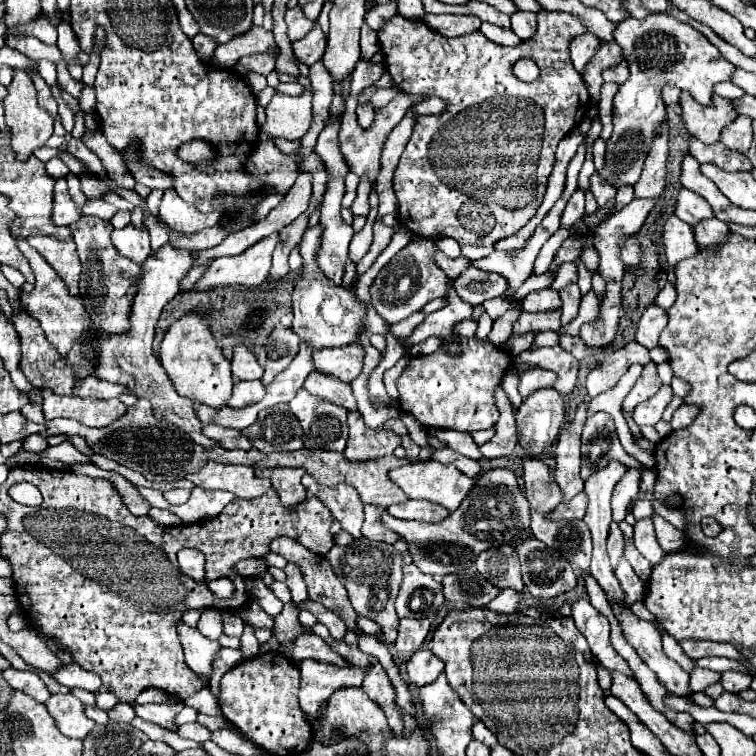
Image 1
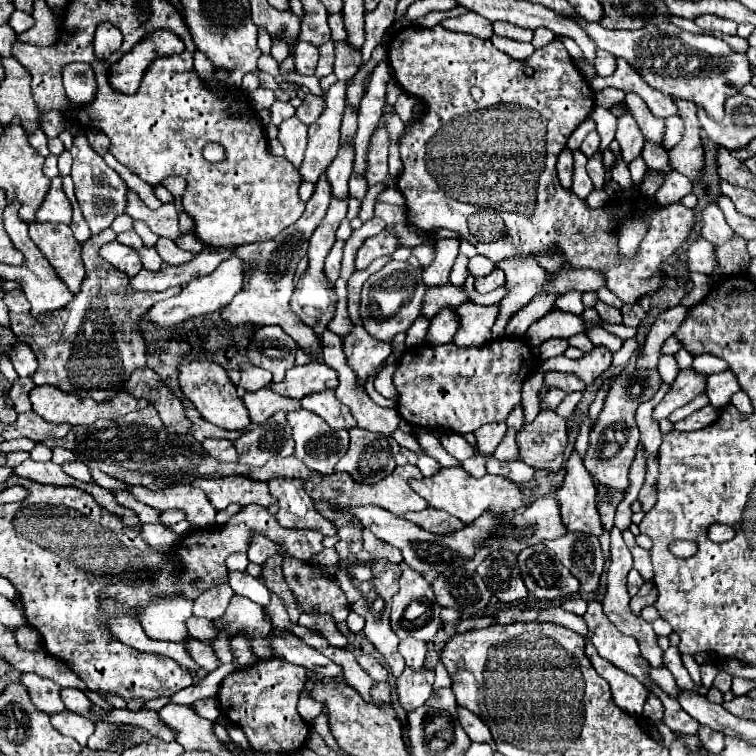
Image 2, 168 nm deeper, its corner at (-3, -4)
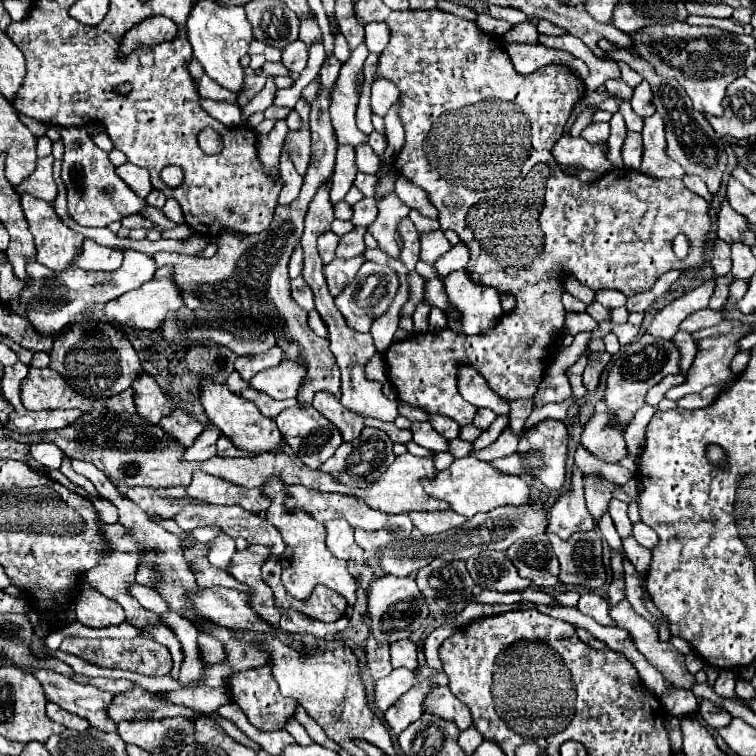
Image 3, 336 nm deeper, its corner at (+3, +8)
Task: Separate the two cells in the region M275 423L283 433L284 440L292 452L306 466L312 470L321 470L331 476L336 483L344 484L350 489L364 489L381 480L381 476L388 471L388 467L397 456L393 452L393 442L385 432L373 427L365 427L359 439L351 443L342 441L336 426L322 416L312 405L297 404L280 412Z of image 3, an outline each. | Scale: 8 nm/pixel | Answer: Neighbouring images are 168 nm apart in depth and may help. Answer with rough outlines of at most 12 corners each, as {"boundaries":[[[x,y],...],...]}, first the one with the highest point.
{"boundaries":[[[312,405],[276,416],[286,444],[312,470],[343,443]],[[365,427],[319,466],[350,489],[381,480],[397,456],[385,432]]]}

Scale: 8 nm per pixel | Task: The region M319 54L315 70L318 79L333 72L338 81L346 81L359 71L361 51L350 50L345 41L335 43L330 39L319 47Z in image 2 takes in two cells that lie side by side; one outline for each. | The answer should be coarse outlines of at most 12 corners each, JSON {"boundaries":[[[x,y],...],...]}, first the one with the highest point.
{"boundaries":[[[335,42],[319,47],[315,75],[319,78],[333,72]],[[335,43],[333,73],[346,81],[359,71],[361,51]]]}

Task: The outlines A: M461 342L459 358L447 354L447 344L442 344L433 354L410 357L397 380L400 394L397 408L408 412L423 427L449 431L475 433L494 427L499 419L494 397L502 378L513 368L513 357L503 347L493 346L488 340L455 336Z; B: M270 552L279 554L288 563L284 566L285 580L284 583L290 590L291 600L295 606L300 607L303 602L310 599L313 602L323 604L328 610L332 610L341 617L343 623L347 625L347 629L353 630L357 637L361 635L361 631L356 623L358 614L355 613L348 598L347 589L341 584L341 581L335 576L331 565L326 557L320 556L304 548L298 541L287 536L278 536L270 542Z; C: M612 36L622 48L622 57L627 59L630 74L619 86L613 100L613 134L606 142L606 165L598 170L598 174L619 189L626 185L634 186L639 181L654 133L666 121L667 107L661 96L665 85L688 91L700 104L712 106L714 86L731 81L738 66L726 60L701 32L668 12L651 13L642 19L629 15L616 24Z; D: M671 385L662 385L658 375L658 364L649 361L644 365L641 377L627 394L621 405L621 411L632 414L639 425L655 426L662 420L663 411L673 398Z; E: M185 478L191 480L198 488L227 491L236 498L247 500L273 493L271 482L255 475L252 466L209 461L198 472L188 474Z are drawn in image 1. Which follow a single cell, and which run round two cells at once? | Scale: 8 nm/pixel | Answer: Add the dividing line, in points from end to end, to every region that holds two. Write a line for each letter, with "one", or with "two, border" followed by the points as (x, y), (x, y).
A: one
B: two, border (288, 563), (294, 563), (301, 572), (308, 598)
C: one
D: two, border (661, 384), (652, 396), (641, 402), (631, 413)
E: one

